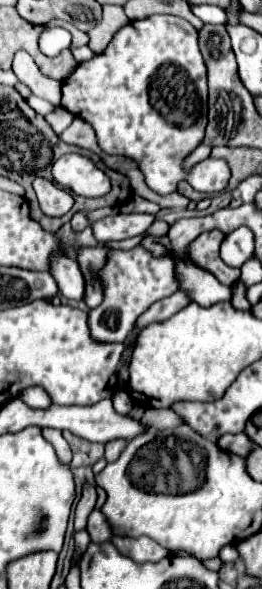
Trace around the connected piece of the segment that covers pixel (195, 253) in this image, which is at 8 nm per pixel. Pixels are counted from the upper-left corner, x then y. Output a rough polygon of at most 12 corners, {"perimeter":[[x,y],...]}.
{"perimeter":[[199,235],[187,249],[189,259],[211,271],[219,283],[233,285],[239,268],[219,257],[225,235]]}

